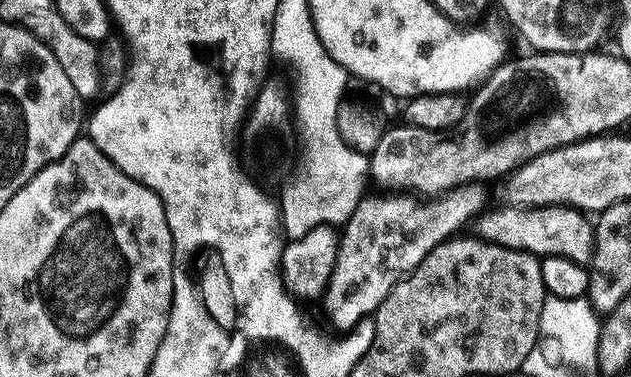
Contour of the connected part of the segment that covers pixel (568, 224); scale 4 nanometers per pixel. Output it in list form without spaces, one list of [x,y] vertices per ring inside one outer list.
[[[505,203],[502,209],[486,208],[477,214],[471,225],[472,232],[482,241],[531,253],[538,259],[566,257],[583,266],[588,266],[593,259],[594,228],[594,222],[582,210],[571,205],[526,207],[512,203]]]

